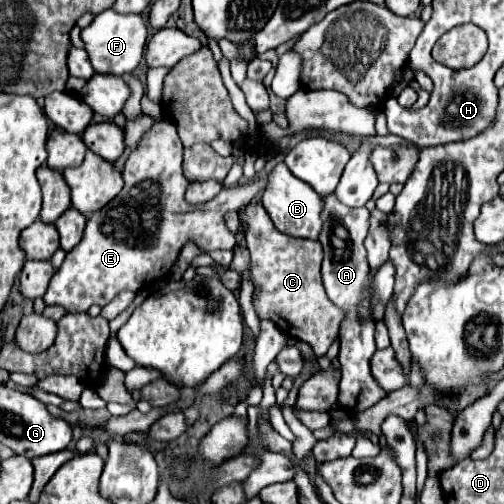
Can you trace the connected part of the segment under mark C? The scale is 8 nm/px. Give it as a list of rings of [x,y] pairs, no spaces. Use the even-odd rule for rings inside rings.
[[[251,202],[245,208],[243,220],[249,224],[245,238],[251,252],[251,280],[261,288],[257,298],[253,298],[257,316],[273,320],[285,336],[295,336],[301,342],[307,342],[315,356],[323,356],[338,336],[343,312],[339,312],[325,294],[321,282],[323,248],[319,240],[291,238],[279,232],[261,202]]]

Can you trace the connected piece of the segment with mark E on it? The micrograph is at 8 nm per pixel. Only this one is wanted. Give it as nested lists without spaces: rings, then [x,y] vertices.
[[[169,120],[155,122],[125,162],[125,186],[119,196],[89,218],[85,238],[65,256],[61,268],[53,274],[43,296],[47,306],[59,304],[67,312],[87,312],[93,304],[109,304],[113,296],[123,290],[139,292],[149,282],[170,273],[171,266],[177,262],[189,240],[205,252],[235,248],[235,236],[225,226],[223,216],[229,210],[239,210],[243,204],[249,204],[257,192],[265,190],[267,180],[255,178],[243,186],[223,188],[219,196],[207,204],[193,206],[185,200],[189,180],[181,172],[181,160],[183,144],[177,136],[175,124]]]

